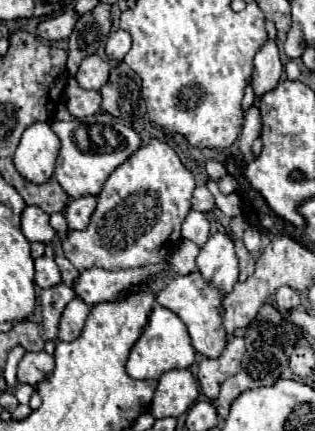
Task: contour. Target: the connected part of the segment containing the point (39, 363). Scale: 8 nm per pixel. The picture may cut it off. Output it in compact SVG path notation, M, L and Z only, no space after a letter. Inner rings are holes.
M27 352L17 368L17 380L21 384L35 386L39 380L43 380L49 372L53 372L53 356L47 352Z

